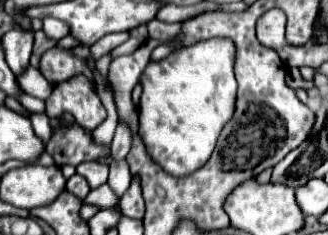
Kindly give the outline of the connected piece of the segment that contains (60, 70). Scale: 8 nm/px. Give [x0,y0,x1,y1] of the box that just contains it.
[39,46,89,84]

